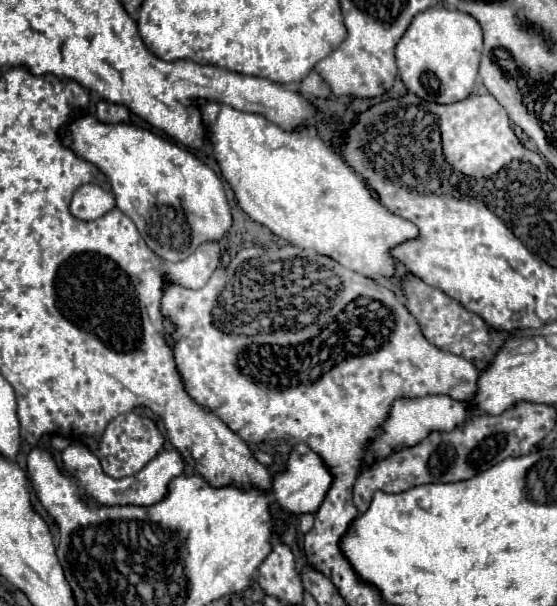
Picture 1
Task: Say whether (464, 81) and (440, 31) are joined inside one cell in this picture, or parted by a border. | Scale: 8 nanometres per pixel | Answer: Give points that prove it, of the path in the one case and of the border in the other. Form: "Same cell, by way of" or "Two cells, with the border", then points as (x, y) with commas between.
Same cell, by way of (462, 51)

